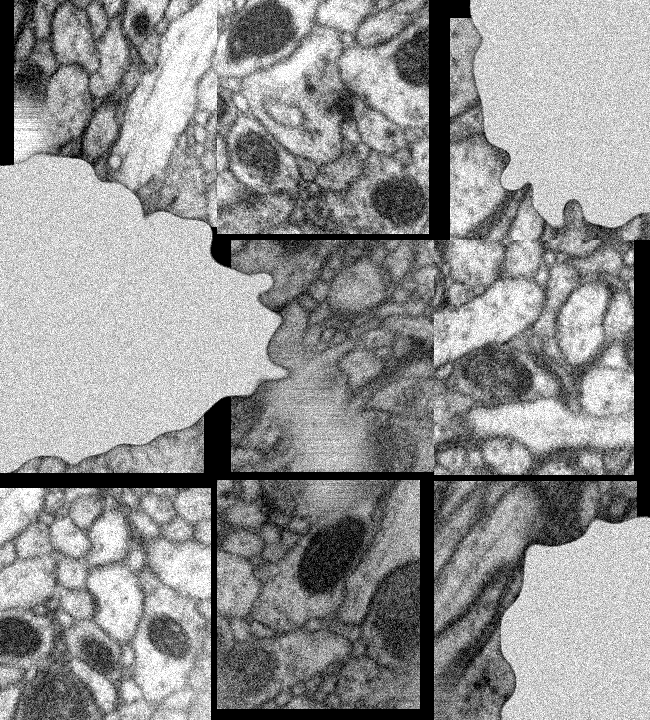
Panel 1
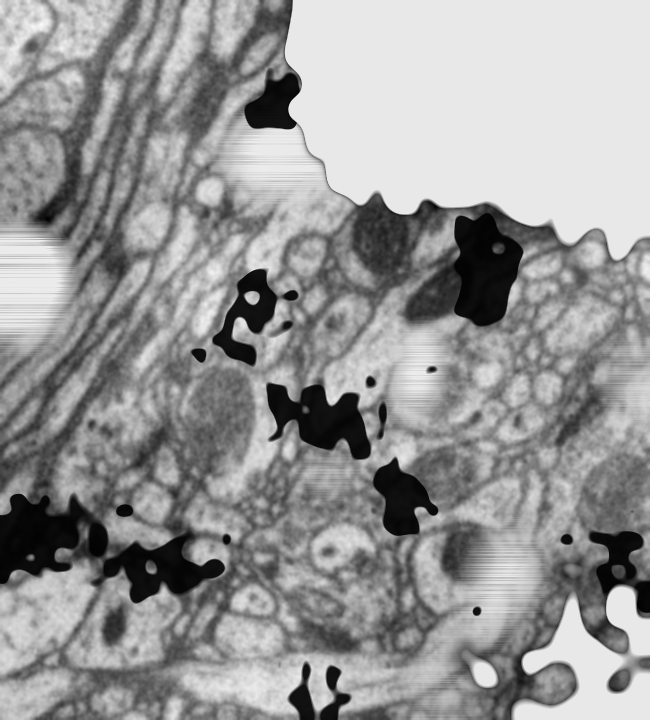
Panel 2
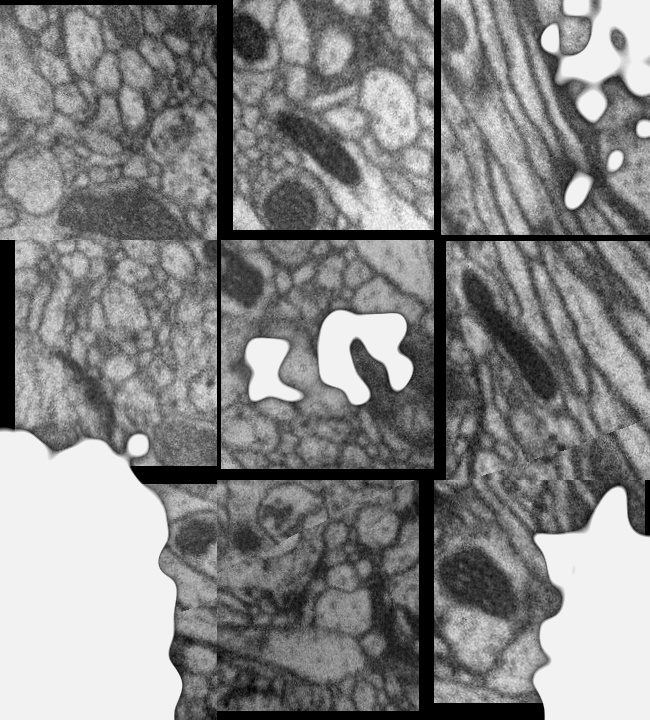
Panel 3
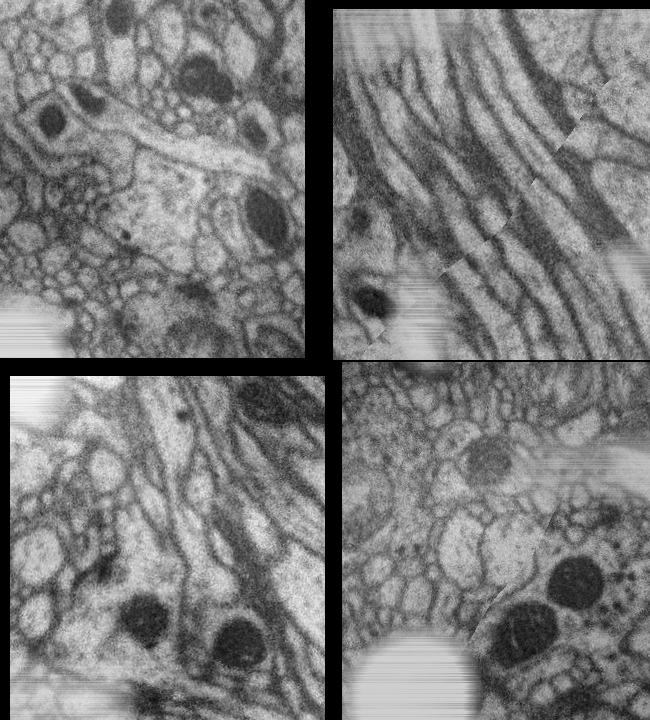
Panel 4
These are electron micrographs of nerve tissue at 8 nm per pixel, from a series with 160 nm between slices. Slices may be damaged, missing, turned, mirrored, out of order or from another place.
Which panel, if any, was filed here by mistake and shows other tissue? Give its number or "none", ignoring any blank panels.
none

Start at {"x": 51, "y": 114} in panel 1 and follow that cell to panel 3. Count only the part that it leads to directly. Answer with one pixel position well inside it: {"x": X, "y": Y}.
{"x": 393, "y": 109}

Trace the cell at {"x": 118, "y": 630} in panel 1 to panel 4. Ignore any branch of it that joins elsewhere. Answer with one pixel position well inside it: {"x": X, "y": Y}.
{"x": 56, "y": 1}

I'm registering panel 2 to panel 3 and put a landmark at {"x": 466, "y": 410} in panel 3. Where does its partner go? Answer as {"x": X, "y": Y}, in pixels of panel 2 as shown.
{"x": 201, "y": 435}

